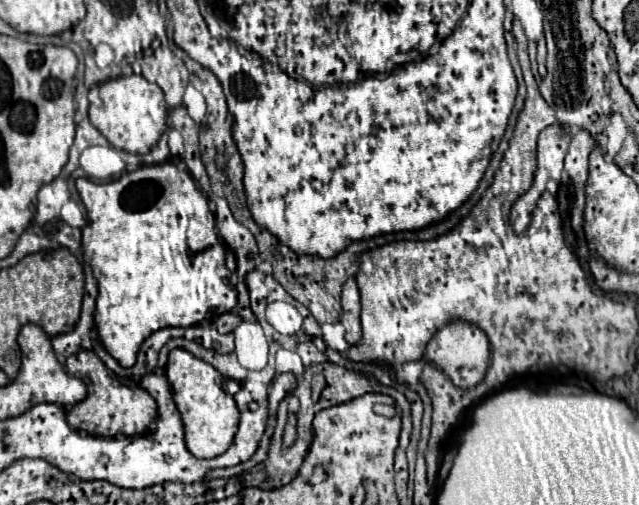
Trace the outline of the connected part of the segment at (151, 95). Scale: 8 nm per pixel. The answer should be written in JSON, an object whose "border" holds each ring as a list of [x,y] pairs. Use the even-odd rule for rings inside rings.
{"border":[[[121,76],[99,86],[103,106],[89,106],[91,124],[119,150],[147,154],[161,138],[167,126],[167,106],[163,90],[143,76]]]}

